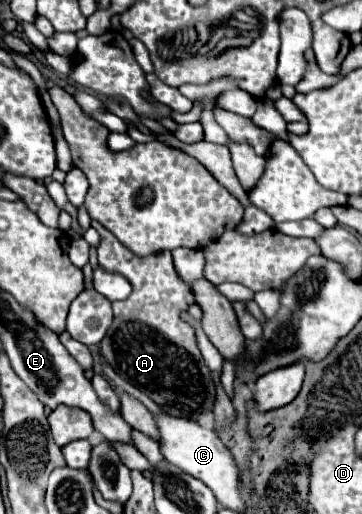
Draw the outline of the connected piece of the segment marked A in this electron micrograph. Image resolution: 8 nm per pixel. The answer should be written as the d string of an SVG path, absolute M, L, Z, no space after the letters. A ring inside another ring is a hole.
M92 222L92 226L102 238L98 248L100 266L114 274L126 274L126 266L130 266L132 284L132 294L112 304L114 324L100 342L100 354L120 378L130 380L132 386L152 398L166 414L200 420L200 414L212 412L216 384L196 344L194 328L182 320L182 312L188 312L190 304L196 304L192 286L178 276L168 250L152 254L150 258L138 258L134 252L126 250L110 230L104 230L100 222Z

